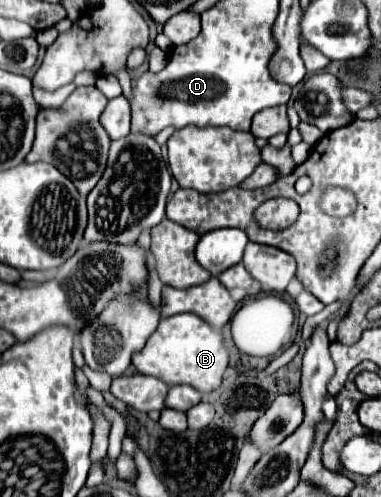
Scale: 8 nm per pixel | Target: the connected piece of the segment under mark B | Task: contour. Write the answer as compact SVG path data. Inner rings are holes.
M180 313L160 319L158 329L150 335L144 349L134 353L132 365L142 375L154 375L166 385L192 385L200 393L210 393L220 387L222 375L228 367L228 349L222 333L210 327L194 313Z

